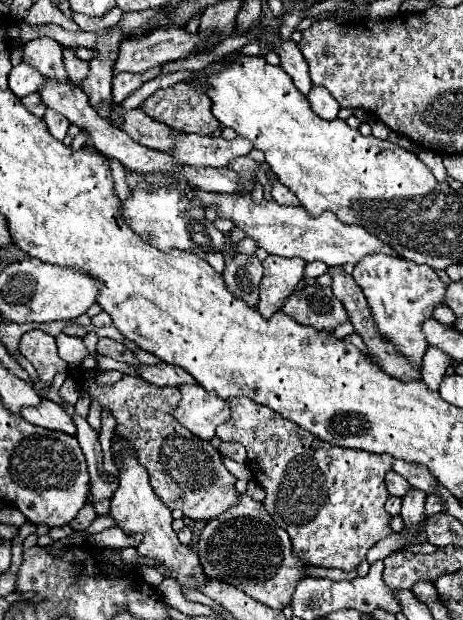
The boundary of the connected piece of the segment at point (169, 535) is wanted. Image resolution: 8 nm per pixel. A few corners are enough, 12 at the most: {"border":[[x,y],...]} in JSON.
{"border":[[123,450],[109,516],[181,588],[207,584],[197,552],[171,528],[147,470]]}

